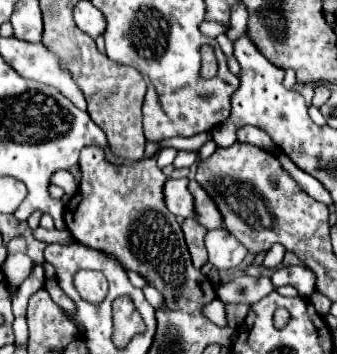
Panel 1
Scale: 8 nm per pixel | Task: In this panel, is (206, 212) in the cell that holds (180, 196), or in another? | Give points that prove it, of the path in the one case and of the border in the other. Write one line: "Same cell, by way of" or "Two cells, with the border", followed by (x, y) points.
Two cells, with the border (190, 181), (188, 187), (195, 199), (197, 219)

